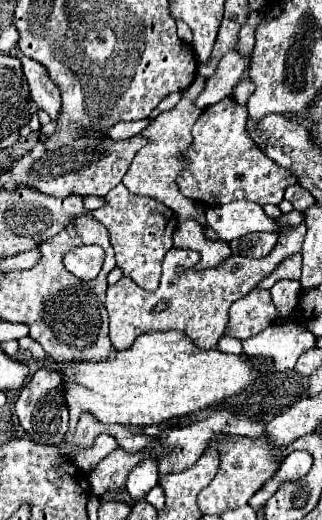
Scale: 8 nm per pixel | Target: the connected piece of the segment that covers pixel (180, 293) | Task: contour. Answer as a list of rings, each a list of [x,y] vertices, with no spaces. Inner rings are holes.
[[[302,221],[296,229],[278,235],[276,247],[270,251],[268,257],[262,259],[246,259],[246,257],[228,257],[220,267],[198,271],[196,263],[200,255],[192,249],[170,249],[162,261],[162,279],[160,287],[150,293],[140,289],[128,277],[122,277],[118,283],[108,285],[106,291],[106,311],[110,317],[110,341],[114,349],[128,349],[140,333],[146,331],[182,331],[186,337],[194,341],[198,349],[214,349],[218,339],[224,335],[228,309],[234,301],[248,295],[258,281],[262,281],[276,265],[298,253],[302,249],[302,241],[306,235],[306,221]],[[182,267],[184,273],[178,275],[176,269]],[[158,303],[166,303],[166,309],[154,313]]]

